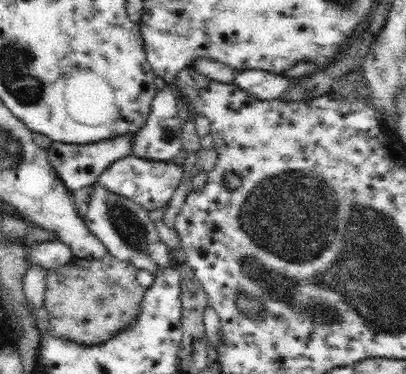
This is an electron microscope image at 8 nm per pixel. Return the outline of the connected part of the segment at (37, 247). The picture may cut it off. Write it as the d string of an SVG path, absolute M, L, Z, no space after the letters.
M61 240L45 241L31 245L29 266L39 265L49 270L57 269L73 259L72 249Z

